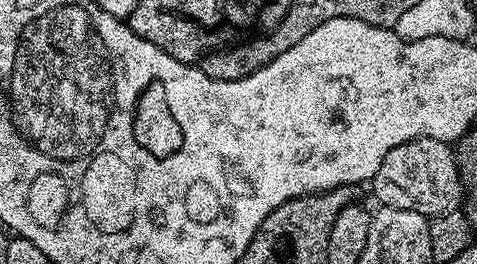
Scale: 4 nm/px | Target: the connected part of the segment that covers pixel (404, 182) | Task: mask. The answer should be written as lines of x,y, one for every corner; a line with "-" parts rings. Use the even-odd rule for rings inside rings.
415,138
398,148
390,148
376,175
370,179
372,194
381,207
402,208
425,216
451,214
461,205
460,173
456,170
456,156
447,141

